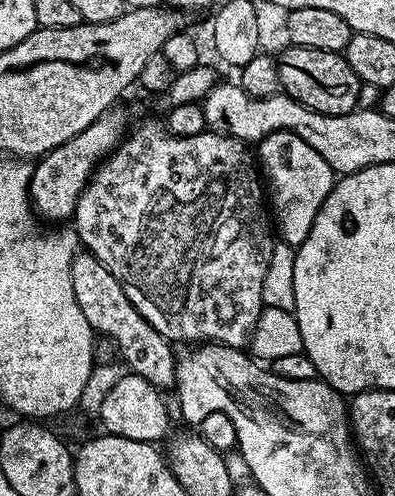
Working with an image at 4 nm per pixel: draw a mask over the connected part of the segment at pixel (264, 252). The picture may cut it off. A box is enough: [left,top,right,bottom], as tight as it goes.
[74,125,277,348]

